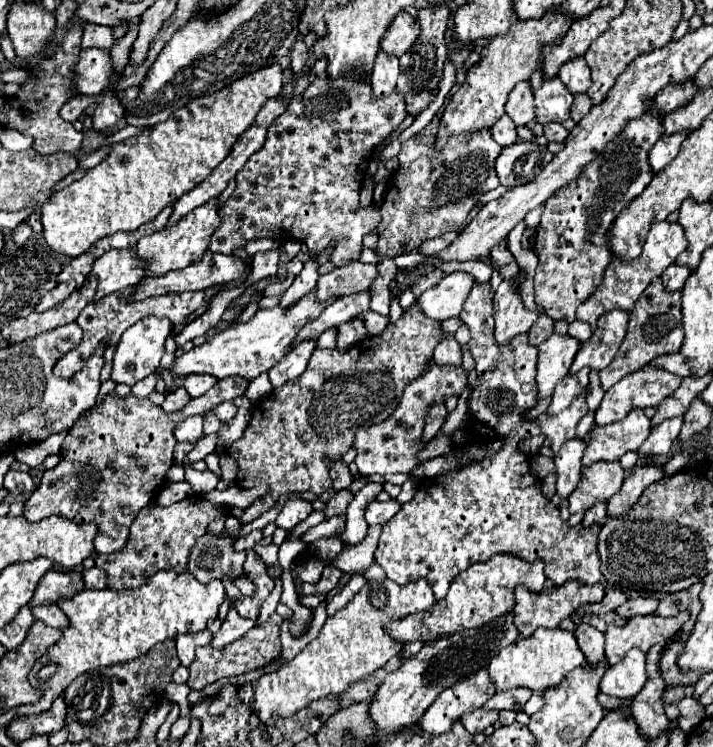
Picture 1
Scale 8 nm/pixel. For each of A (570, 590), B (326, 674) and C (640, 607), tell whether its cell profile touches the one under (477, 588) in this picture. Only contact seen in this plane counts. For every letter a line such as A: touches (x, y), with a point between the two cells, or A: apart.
A: touches (514, 597)
B: touches (405, 617)
C: apart

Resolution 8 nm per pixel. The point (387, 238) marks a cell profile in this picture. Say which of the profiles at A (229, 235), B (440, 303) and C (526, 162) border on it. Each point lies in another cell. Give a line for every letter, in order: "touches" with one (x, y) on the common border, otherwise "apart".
A: touches (381, 218)
B: apart
C: touches (494, 166)

